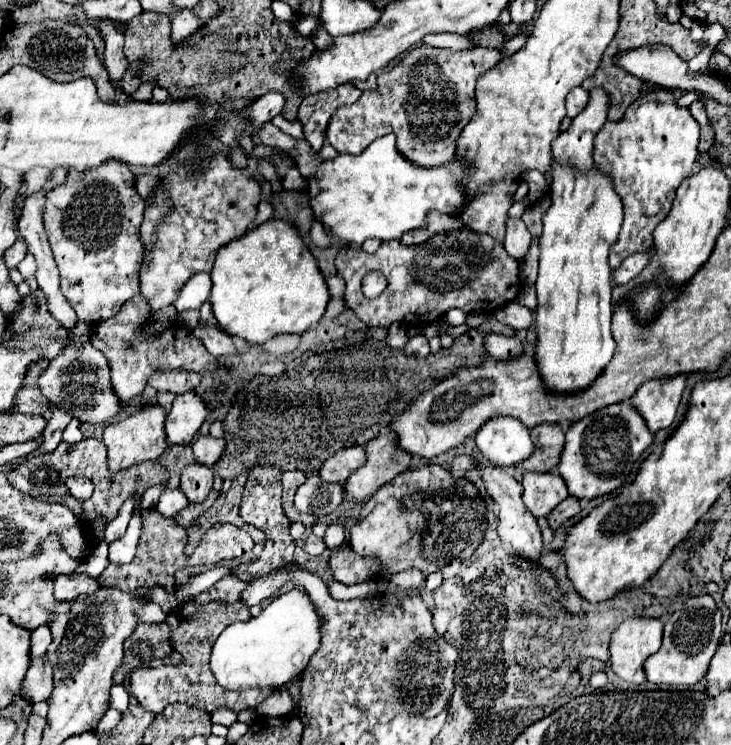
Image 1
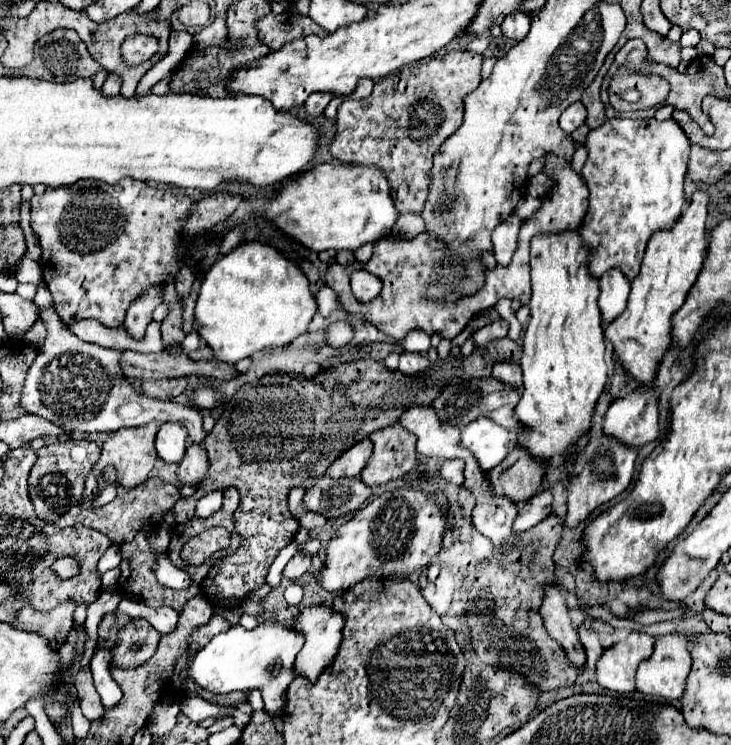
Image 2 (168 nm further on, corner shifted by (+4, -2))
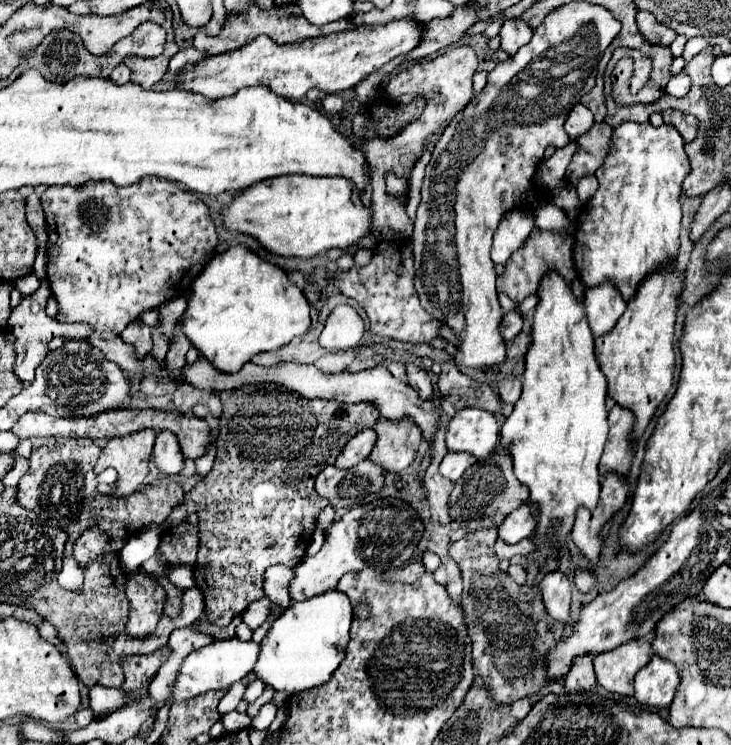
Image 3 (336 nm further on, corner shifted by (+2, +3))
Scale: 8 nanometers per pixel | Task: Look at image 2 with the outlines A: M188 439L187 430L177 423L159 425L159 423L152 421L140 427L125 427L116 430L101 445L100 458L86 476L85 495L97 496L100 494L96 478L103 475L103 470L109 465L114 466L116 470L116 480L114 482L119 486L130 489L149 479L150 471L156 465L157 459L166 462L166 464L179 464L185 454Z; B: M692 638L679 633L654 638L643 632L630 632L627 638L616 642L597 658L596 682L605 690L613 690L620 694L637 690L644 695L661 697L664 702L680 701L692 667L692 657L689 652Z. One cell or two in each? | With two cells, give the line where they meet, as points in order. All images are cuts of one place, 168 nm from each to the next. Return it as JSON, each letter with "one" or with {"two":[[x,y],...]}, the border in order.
{"A":{"two":[[159,425],[154,439],[155,453],[158,458]]},"B":{"two":[[655,638],[652,653],[637,666],[634,674],[635,689]]}}

